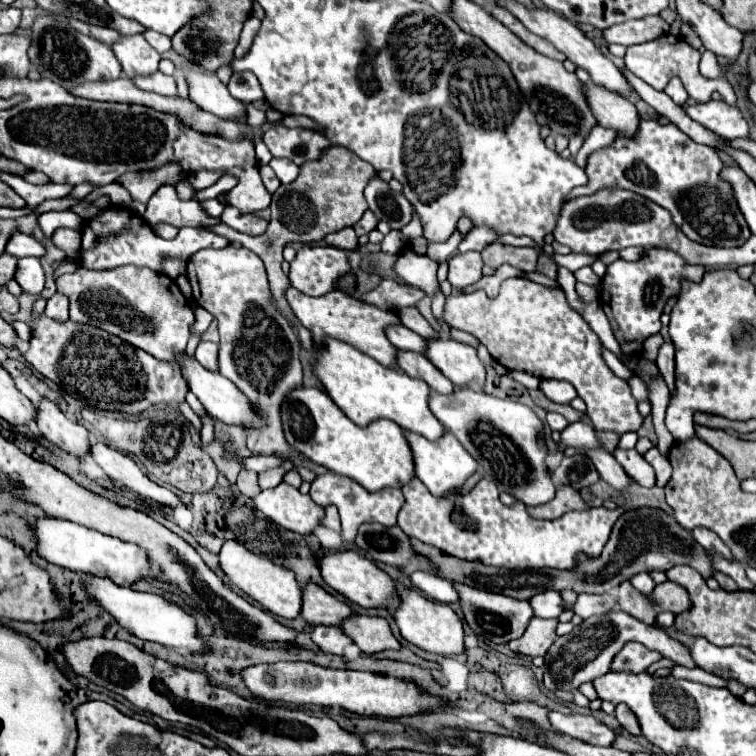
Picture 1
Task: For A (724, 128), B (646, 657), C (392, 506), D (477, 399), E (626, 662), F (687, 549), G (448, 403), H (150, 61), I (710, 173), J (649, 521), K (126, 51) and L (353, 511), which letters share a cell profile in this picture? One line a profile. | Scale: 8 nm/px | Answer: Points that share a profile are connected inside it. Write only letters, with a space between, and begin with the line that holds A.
A
B E
C L
D G
F J
H K
I

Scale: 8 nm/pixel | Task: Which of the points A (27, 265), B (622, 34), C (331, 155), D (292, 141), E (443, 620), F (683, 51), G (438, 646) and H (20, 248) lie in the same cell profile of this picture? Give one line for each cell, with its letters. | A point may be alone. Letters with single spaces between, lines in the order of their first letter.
A
B
C
D
E G
F
H

